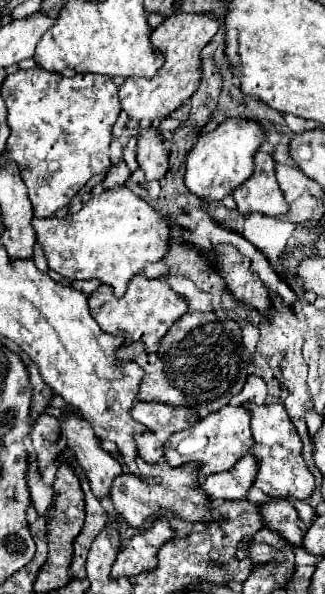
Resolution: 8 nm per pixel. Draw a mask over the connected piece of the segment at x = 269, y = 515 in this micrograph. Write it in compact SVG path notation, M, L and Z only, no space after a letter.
M271 498L269 502L261 502L259 514L263 526L281 534L289 544L301 546L301 538L307 532L307 526L299 520L295 508L285 498Z

